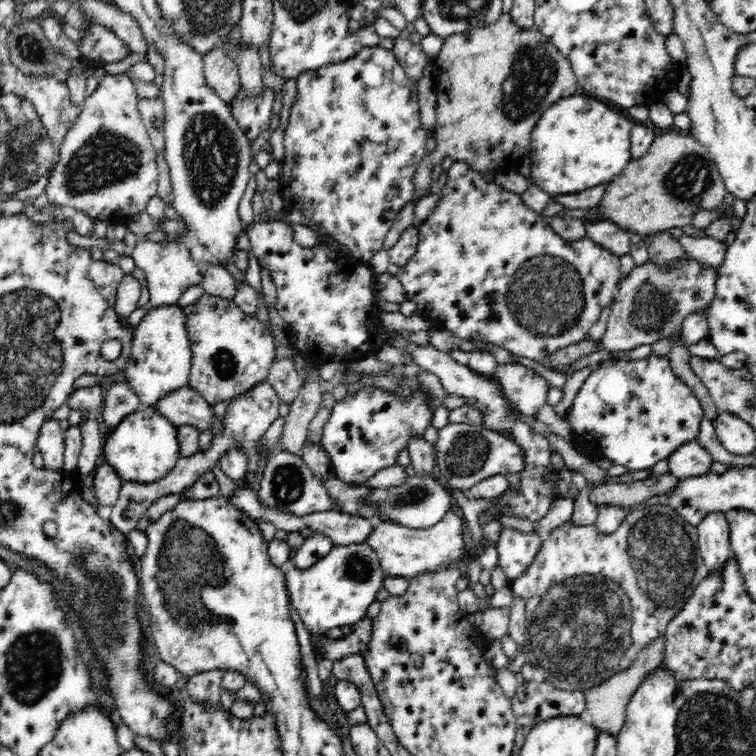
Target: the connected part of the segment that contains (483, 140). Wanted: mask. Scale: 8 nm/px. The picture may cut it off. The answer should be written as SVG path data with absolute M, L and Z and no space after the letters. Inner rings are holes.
M502 13L492 24L471 28L447 36L442 50L431 61L436 82L436 147L426 154L413 176L414 198L426 196L428 172L435 164L450 156L454 161L466 162L470 169L484 174L510 160L518 160L529 154L531 134L542 113L558 99L580 93L574 71L568 59L535 28L520 28L508 13Z

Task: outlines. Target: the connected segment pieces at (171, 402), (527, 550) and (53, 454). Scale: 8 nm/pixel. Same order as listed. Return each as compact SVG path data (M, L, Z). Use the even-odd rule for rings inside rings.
M190 385L164 396L154 408L177 427L189 424L200 433L209 430L213 436L218 436L224 426L222 417L214 415L213 406Z
M502 526L502 534L496 542L497 566L512 583L534 562L543 542L543 535L536 532L525 533L511 527Z
M52 418L42 424L38 438L36 438L37 449L42 453L45 469L63 470L65 436L64 430L58 425L58 421Z

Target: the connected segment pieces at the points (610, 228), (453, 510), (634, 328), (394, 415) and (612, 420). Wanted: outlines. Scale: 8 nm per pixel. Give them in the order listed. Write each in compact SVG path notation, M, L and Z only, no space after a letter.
M600 220L594 223L585 223L586 234L589 239L601 244L616 256L630 252L630 232L620 228L610 220Z
M456 506L451 507L444 518L430 528L406 528L393 522L378 522L364 542L378 554L381 569L388 577L410 579L421 572L437 571L453 562L465 565L469 558L464 549L464 524Z
M688 255L664 266L658 266L651 260L634 266L619 282L598 351L630 351L680 333L686 315L708 309L715 297L716 279L717 269L706 269Z
M364 388L356 393L338 401L332 408L330 419L323 426L318 443L326 451L336 479L348 485L360 486L377 472L396 464L396 455L408 446L414 435L423 437L440 401L433 395L435 405L428 408L426 395L418 391L412 392L413 396L408 403L380 388Z
M665 354L664 356L650 355L648 358L644 358L643 360L628 362L613 359L600 362L600 364L594 368L594 372L590 374L589 378L586 378L583 386L580 387L578 394L576 394L576 398L574 398L572 407L567 410L567 413L563 418L570 423L570 427L572 427L573 430L574 439L582 447L594 448L596 452L600 452L602 456L605 456L608 460L615 462L615 464L626 466L628 472L630 472L650 469L654 466L654 464L660 462L660 460L667 460L674 450L678 450L682 444L696 441L698 432L700 432L700 422L702 422L704 417L699 399L694 396L692 389L688 385L681 382L676 375L674 375L674 372L670 367L670 359L668 359L668 356Z

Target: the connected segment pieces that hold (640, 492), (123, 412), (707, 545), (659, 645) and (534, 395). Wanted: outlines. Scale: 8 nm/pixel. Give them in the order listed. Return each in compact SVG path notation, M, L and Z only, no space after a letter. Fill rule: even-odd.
M666 474L660 476L660 479L647 478L638 480L632 484L614 484L592 488L590 490L589 500L594 506L598 505L618 505L625 509L632 508L635 504L640 504L652 496L669 493L678 486L680 479Z
M118 382L111 385L104 396L103 422L109 429L114 428L128 414L138 411L141 407L138 396L134 395L127 382Z
M710 512L697 526L698 548L702 560L711 574L724 570L724 564L732 556L730 529L724 512Z
M662 634L660 638L652 640L646 648L640 650L640 654L636 656L636 660L622 672L618 672L601 682L598 686L593 686L585 692L585 711L590 714L592 724L599 730L599 732L607 732L612 736L617 736L618 732L624 724L626 718L626 706L630 700L630 696L636 692L636 688L642 684L644 678L648 678L648 674L661 666L662 651L665 647L665 635Z
M498 364L492 379L499 384L506 400L517 413L535 417L547 404L550 384L522 364Z

